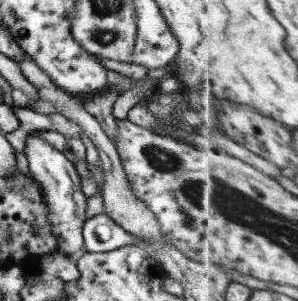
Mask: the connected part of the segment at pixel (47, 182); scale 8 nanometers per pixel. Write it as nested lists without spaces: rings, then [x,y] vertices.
[[[32,131],[25,141],[26,159],[28,159],[29,173],[39,183],[41,194],[47,206],[47,217],[51,225],[51,232],[58,240],[56,251],[70,256],[84,249],[82,226],[86,219],[88,198],[82,191],[82,184],[75,165],[66,159],[64,152],[60,152],[52,144],[40,138],[36,131]]]

